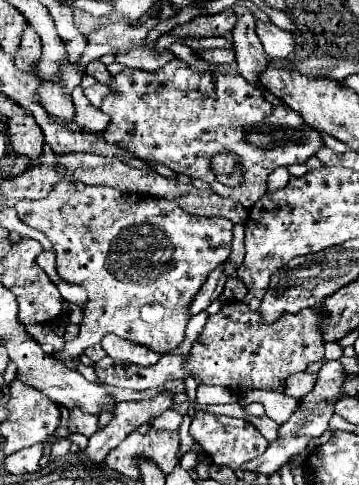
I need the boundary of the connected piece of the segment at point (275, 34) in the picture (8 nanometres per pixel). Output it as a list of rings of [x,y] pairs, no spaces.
[[[257,22],[257,36],[259,36],[269,60],[289,60],[293,50],[297,48],[293,34],[277,28],[273,22],[269,22],[269,24]]]

